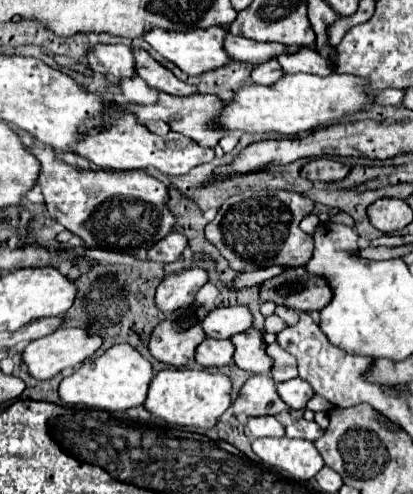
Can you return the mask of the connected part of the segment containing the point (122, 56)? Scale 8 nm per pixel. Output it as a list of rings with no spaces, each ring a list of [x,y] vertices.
[[[98,44],[88,54],[88,66],[92,72],[112,76],[116,84],[124,78],[132,78],[134,70],[134,56],[128,46],[122,44]]]

